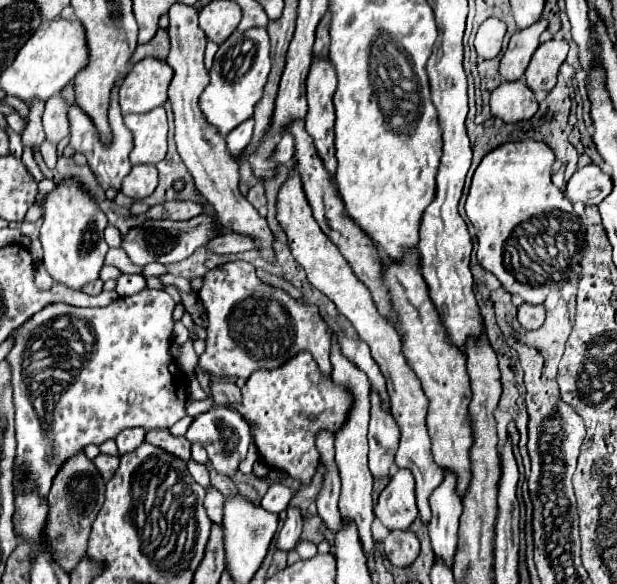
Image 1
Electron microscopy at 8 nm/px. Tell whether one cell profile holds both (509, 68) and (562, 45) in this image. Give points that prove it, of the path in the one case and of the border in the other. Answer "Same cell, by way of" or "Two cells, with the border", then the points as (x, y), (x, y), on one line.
Two cells, with the border (524, 79), (526, 76), (525, 71), (529, 66), (531, 57), (533, 56), (533, 53), (537, 50), (537, 47), (539, 47), (540, 43)

